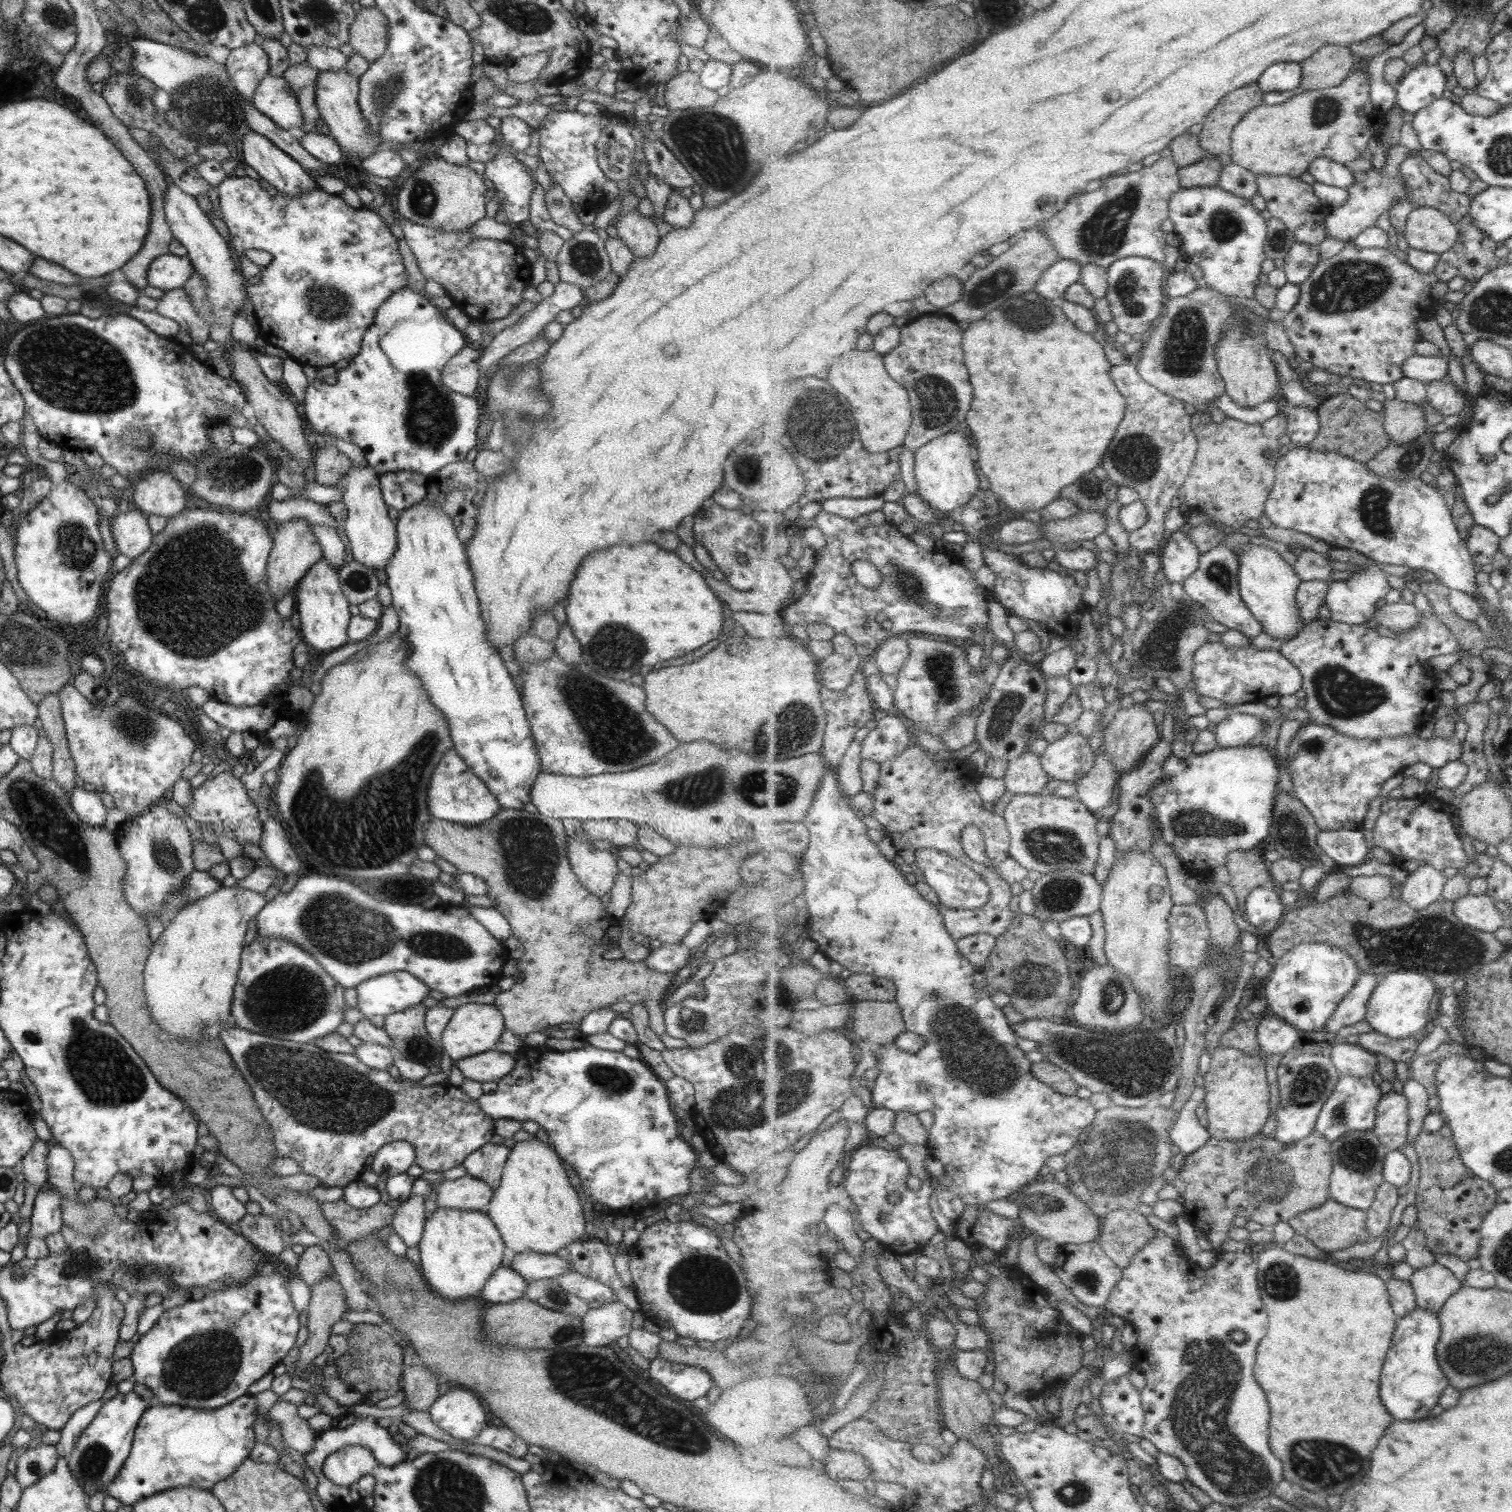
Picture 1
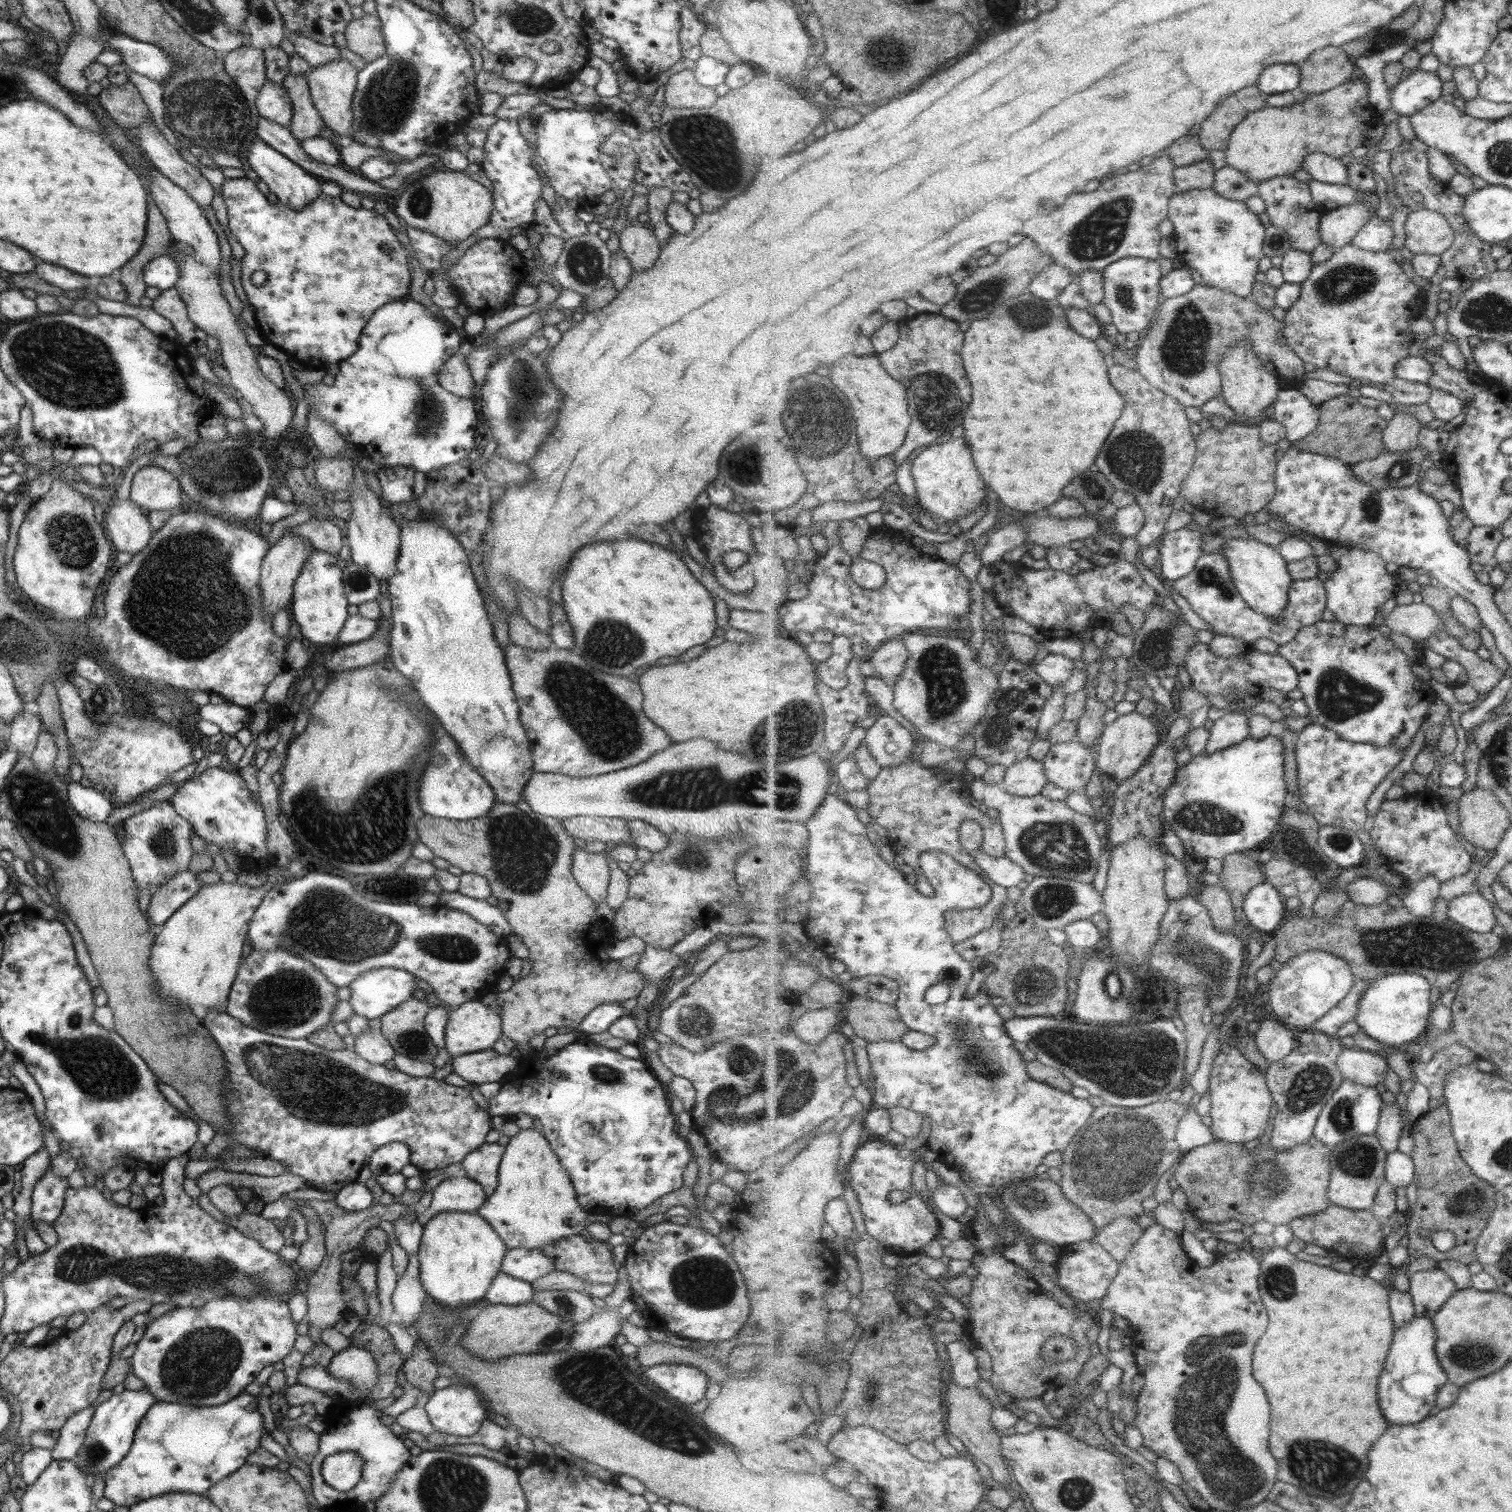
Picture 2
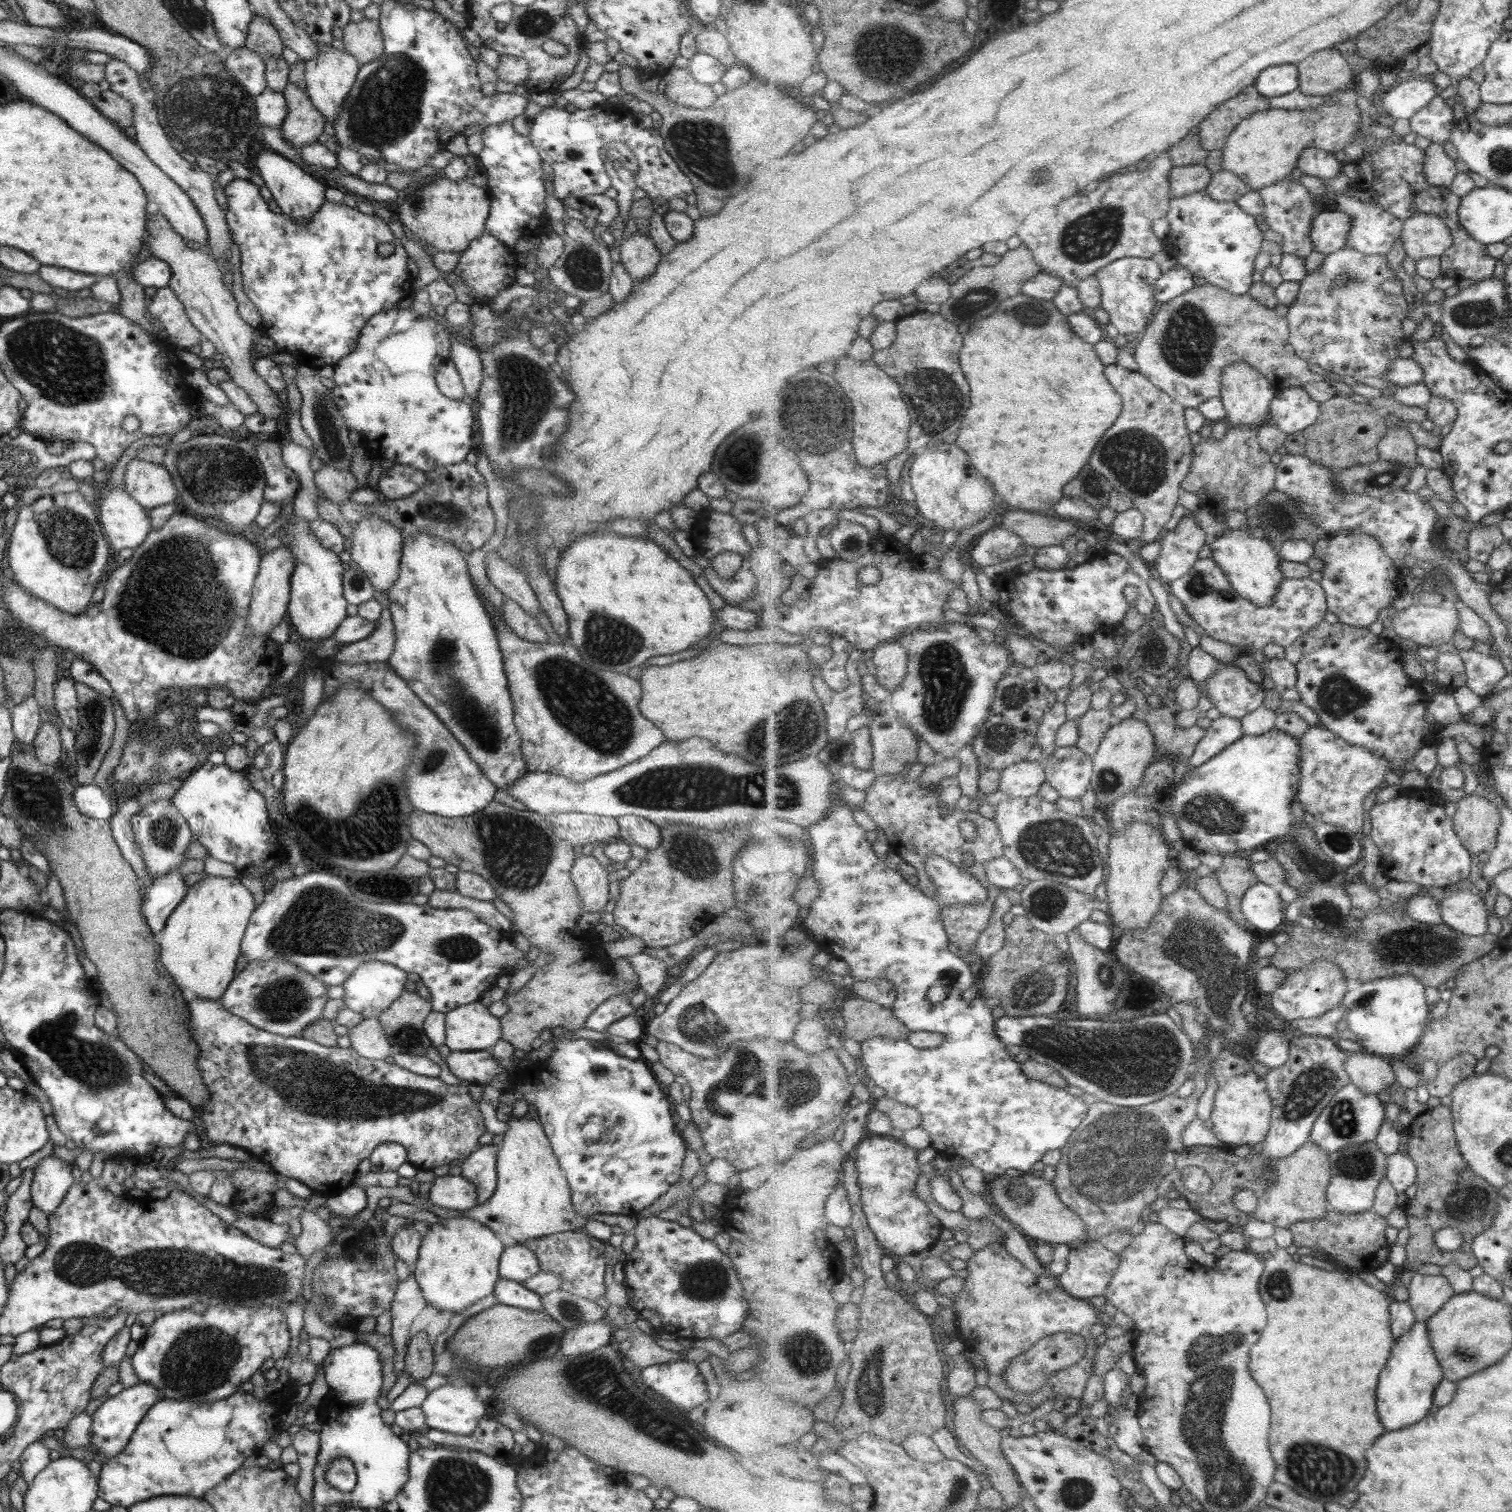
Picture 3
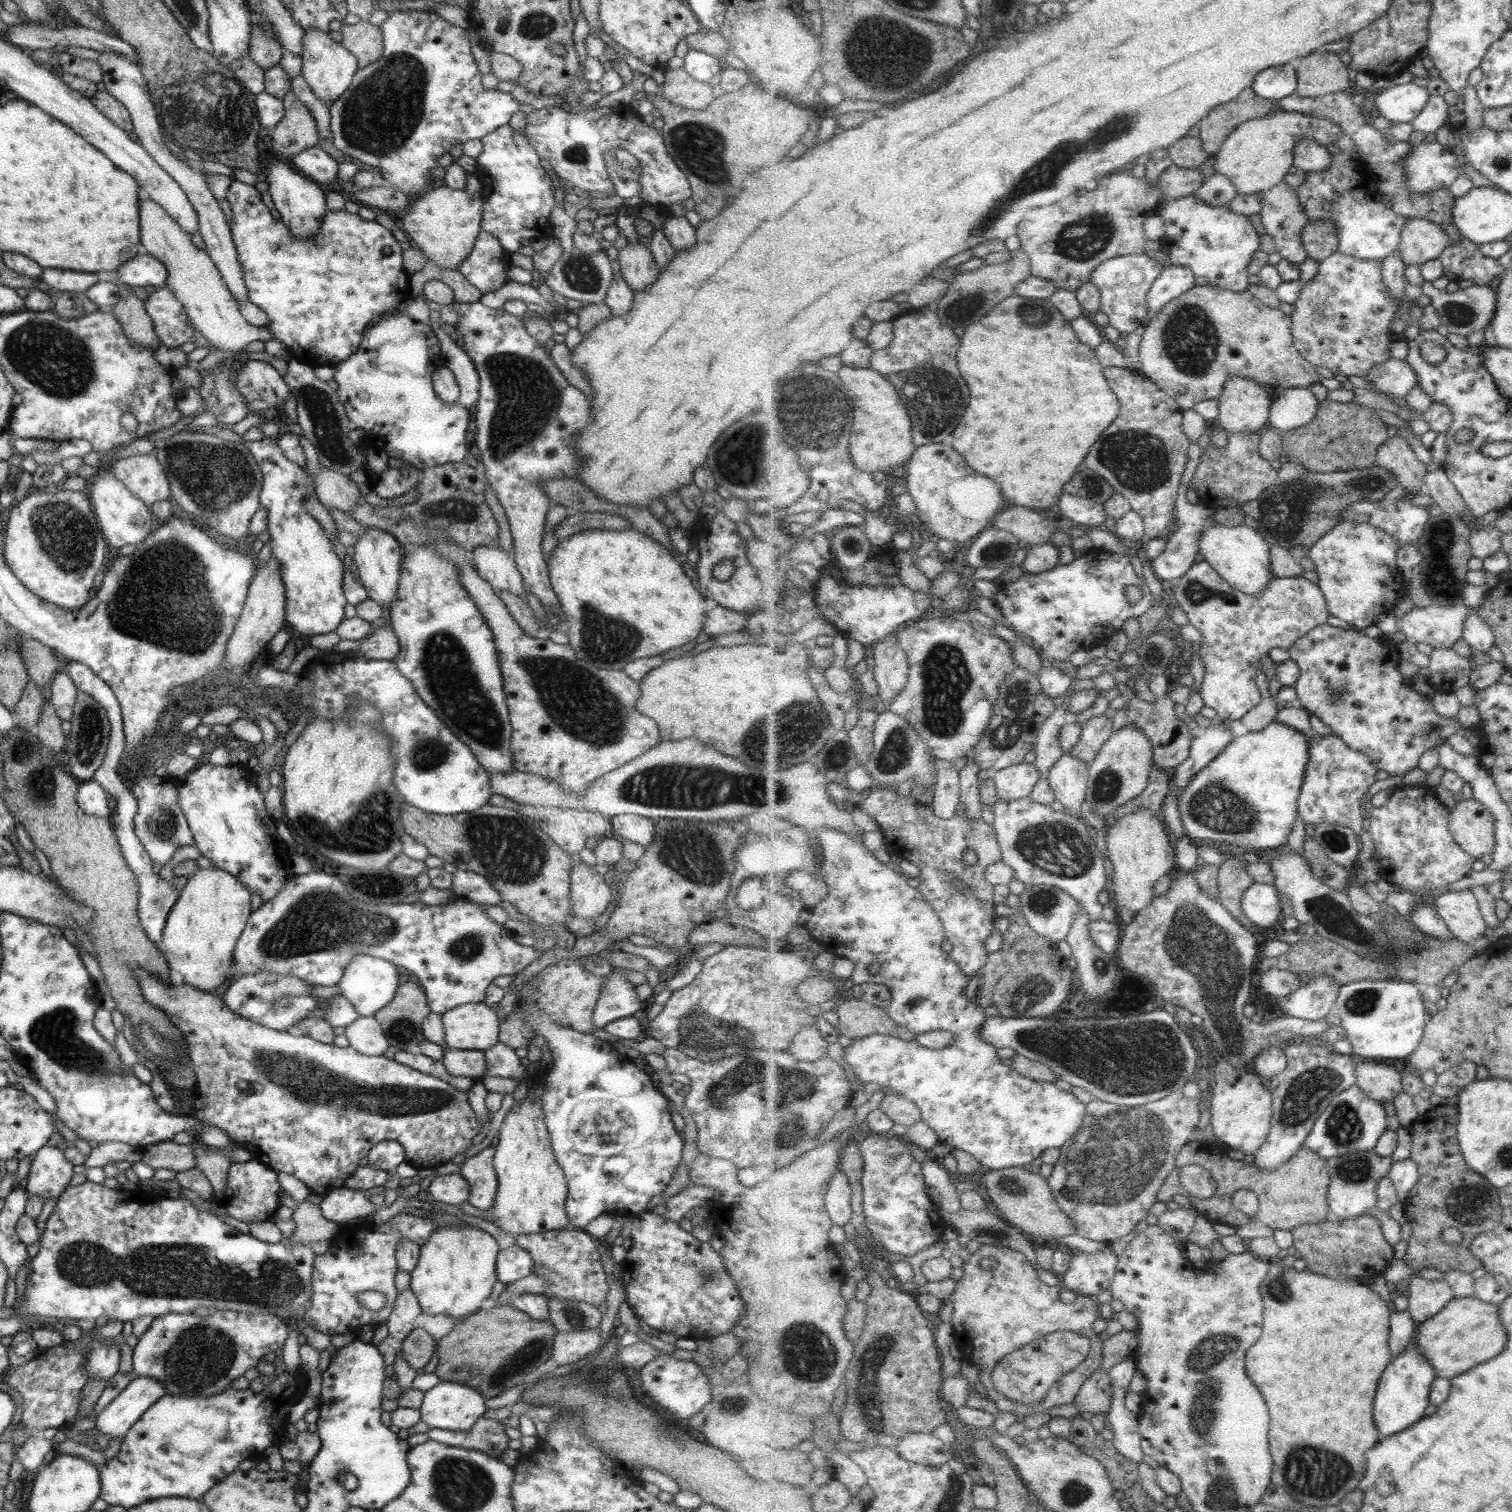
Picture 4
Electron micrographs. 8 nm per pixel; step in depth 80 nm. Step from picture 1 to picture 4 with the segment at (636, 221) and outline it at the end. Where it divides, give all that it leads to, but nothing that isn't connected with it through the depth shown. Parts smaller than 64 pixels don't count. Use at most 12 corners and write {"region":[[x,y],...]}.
{"region":[[646,240],[621,247],[620,277],[629,290],[643,290],[660,271]]}

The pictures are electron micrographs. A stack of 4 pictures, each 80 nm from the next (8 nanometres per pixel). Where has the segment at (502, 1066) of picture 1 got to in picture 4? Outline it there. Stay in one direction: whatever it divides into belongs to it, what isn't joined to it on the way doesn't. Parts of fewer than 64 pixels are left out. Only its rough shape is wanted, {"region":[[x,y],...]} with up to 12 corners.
{"region":[[445,1048],[440,1060],[453,1076],[481,1079],[482,1051]]}

